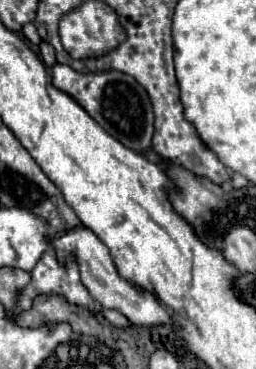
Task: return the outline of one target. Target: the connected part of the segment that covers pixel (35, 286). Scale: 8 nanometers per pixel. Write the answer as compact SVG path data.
M49 245L49 249L41 255L39 263L35 265L35 269L31 271L31 283L29 283L29 285L19 293L17 311L29 309L29 307L31 307L33 297L35 297L35 295L39 295L39 293L59 293L59 295L63 295L63 297L65 297L69 303L73 303L73 305L83 305L83 307L89 307L89 309L101 311L101 313L103 313L103 317L105 317L105 319L109 319L109 321L111 321L113 325L117 325L117 327L131 325L131 323L129 323L129 319L125 319L119 311L115 311L115 309L101 309L101 307L97 307L95 299L89 295L89 291L87 291L87 289L81 285L81 281L79 281L79 269L77 269L77 265L75 265L73 257L69 257L65 265L59 265L59 263L57 263L57 257L55 257L55 251L53 251L53 247L51 247L51 245Z

